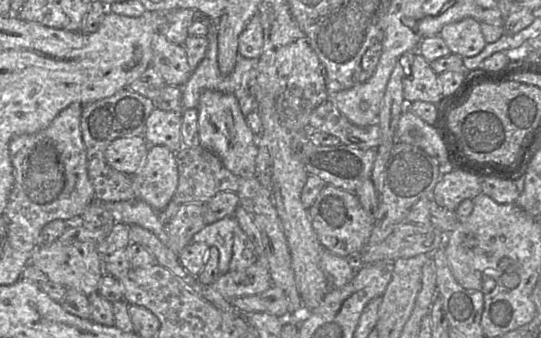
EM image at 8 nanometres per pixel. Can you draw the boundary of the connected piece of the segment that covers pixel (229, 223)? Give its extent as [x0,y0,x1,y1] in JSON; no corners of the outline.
[192,215,238,272]

